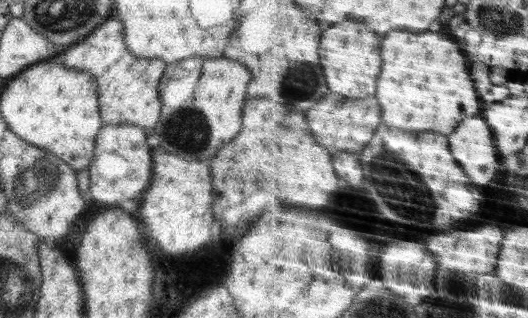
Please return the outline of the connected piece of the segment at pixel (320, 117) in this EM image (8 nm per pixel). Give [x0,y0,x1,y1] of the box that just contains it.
[306,92,383,151]

